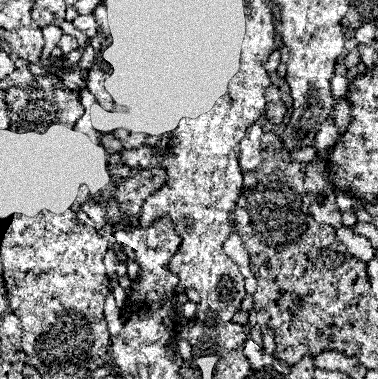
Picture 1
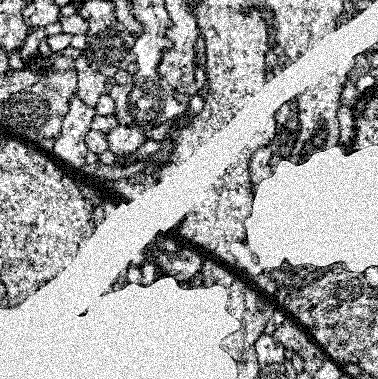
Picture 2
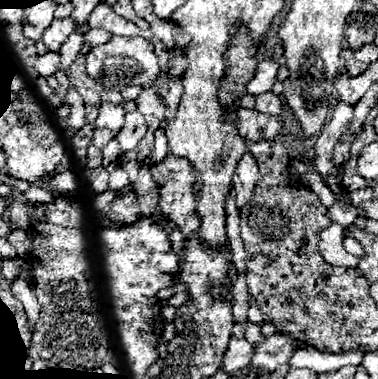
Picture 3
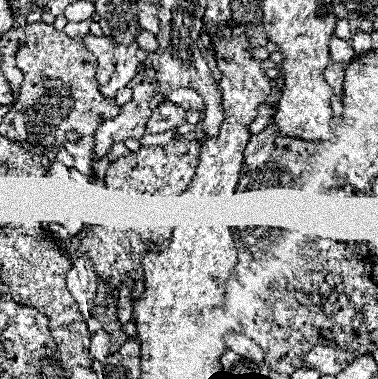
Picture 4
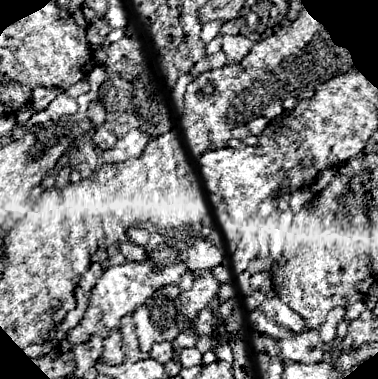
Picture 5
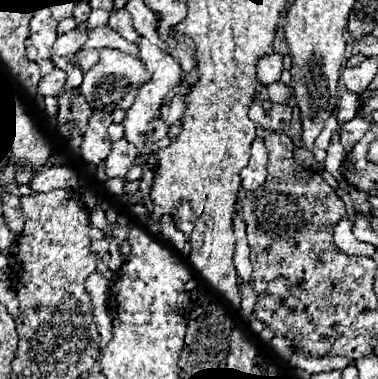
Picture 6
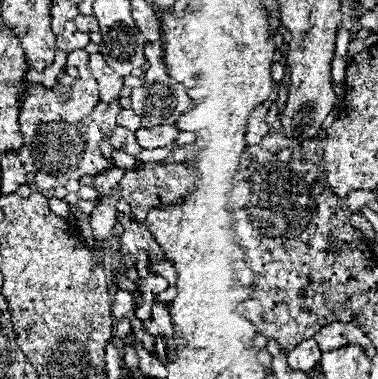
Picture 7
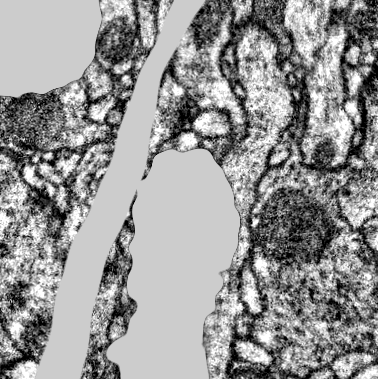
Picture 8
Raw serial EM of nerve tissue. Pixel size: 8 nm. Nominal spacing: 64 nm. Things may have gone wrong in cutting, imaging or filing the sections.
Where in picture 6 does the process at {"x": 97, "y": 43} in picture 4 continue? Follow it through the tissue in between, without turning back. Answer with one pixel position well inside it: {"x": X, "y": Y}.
{"x": 96, "y": 146}

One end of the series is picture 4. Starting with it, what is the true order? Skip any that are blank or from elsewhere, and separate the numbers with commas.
4, 8, 7, 2, 1, 5, 6, 3

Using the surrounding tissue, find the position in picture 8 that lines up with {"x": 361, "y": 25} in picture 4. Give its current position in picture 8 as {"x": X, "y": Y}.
{"x": 370, "y": 43}

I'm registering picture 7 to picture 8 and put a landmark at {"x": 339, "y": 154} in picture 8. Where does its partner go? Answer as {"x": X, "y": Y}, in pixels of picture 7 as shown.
{"x": 316, "y": 125}

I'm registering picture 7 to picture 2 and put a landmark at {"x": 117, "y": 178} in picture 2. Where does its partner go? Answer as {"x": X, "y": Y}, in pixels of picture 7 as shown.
{"x": 143, "y": 173}

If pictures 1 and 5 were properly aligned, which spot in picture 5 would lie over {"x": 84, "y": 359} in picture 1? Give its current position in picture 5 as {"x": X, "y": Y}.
{"x": 374, "y": 169}

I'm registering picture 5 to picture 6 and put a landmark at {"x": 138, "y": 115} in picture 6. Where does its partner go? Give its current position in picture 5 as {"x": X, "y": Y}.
{"x": 162, "y": 274}

